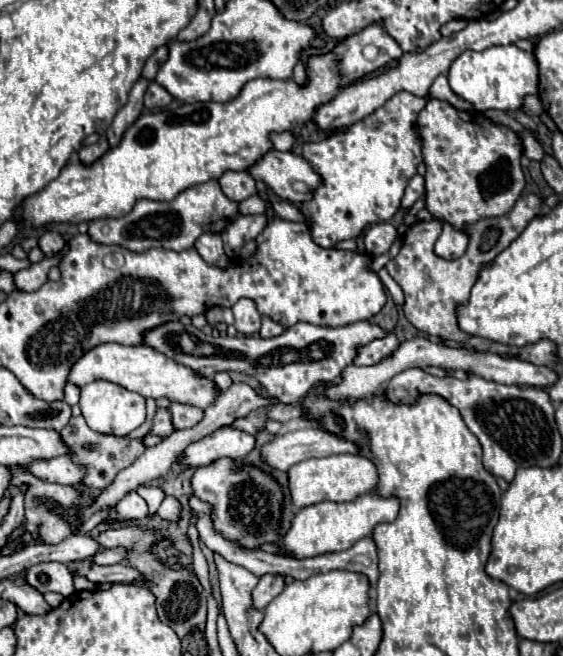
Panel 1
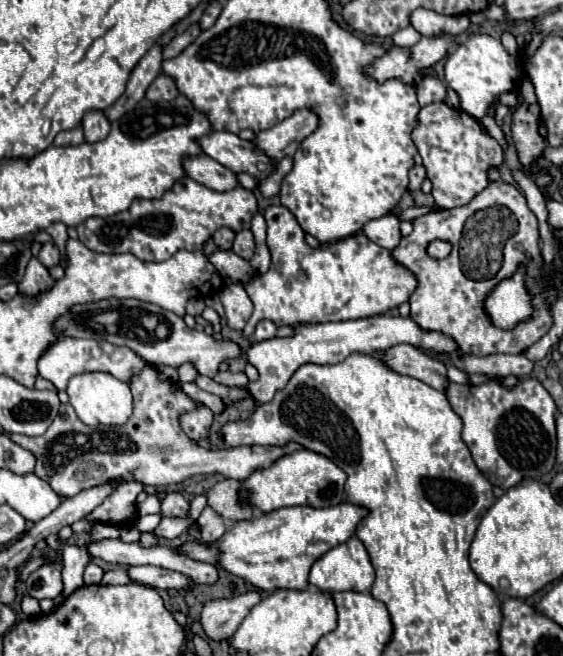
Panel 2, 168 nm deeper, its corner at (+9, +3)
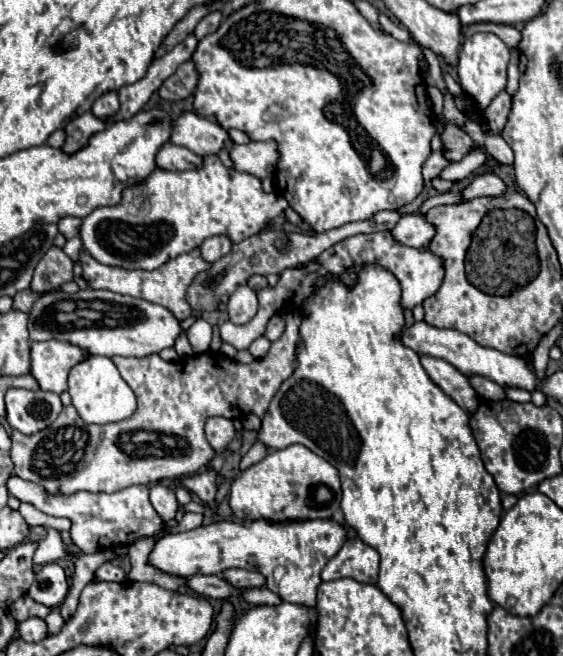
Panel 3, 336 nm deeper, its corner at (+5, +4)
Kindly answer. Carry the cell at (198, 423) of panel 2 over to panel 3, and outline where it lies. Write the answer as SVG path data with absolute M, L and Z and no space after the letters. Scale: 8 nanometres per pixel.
M208 418L206 420L206 438L210 446L216 450L216 454L222 454L232 438L236 436L234 424L228 418Z

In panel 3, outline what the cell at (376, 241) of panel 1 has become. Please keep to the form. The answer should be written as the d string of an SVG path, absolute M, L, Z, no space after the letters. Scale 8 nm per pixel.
M406 214L392 230L392 236L398 244L422 248L432 242L432 236L436 236L436 226L428 224L422 214Z

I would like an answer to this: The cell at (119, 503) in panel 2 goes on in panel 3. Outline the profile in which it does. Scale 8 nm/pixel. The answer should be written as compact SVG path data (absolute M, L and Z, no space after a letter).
M12 476L8 480L8 490L14 494L20 502L30 502L40 512L48 516L68 518L72 522L70 526L70 538L80 548L82 554L94 554L102 548L114 548L114 546L130 546L132 542L140 538L154 538L160 536L166 528L178 526L178 520L162 520L160 514L150 504L148 486L128 486L124 490L112 492L112 494L92 494L92 492L76 492L72 496L52 496L48 494L40 484L22 480L18 476Z

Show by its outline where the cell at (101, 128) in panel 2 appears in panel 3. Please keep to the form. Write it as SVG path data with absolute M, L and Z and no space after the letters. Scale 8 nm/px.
M106 92L104 96L100 96L94 106L92 106L92 112L98 116L98 118L110 118L118 112L120 104L118 104L118 94L116 92Z

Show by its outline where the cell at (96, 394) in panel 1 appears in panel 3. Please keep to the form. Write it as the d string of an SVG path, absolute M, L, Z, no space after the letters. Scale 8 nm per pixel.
M88 354L80 364L76 364L68 376L68 392L82 420L90 424L108 424L108 422L124 420L132 416L132 412L136 410L136 396L132 388L124 382L114 362L106 356Z

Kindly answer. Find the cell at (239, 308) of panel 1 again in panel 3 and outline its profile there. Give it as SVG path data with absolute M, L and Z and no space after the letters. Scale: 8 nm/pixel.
M240 286L228 300L228 314L234 324L246 324L258 310L256 292L250 286Z

